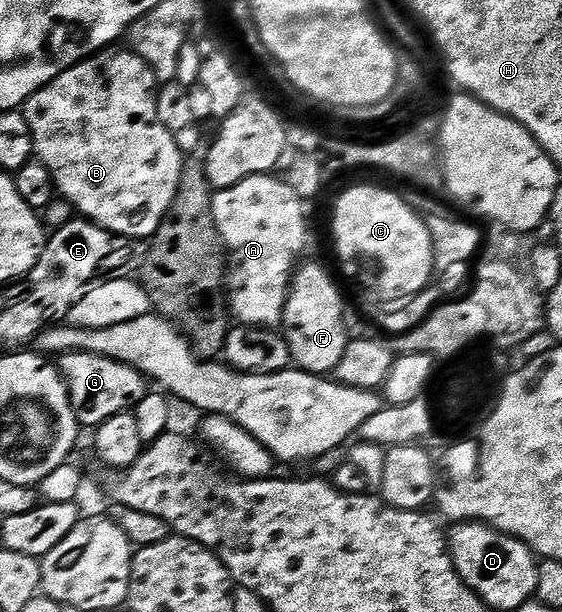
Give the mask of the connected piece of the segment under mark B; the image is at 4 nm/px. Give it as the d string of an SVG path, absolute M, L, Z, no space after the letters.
M112 46L95 53L37 90L21 111L29 122L34 155L49 170L58 195L71 203L80 217L116 236L140 242L155 235L179 189L185 154L157 118L157 81L136 52Z

